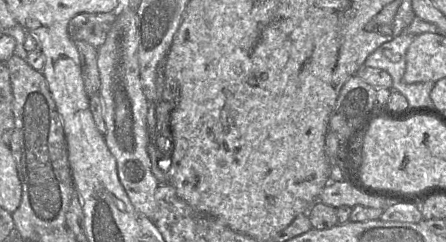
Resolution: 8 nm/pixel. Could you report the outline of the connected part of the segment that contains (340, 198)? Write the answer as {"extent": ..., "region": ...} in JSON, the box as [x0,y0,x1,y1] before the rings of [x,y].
{"extent":[318,179,391,209],"region":[[[350,179],[328,183],[319,194],[318,201],[335,208],[363,206],[385,209],[391,205],[382,198],[370,195]]]}

